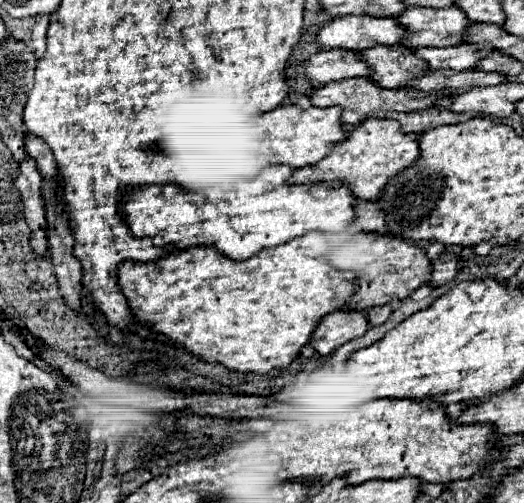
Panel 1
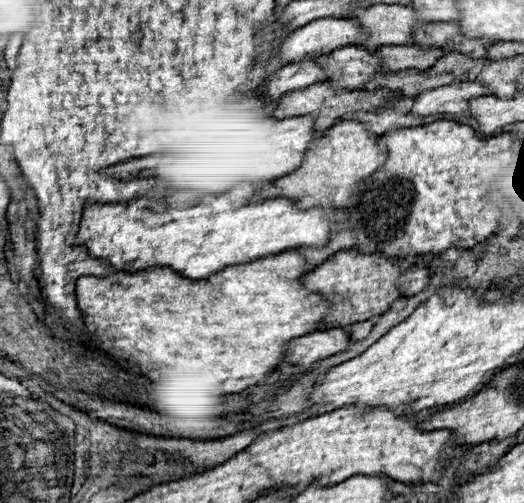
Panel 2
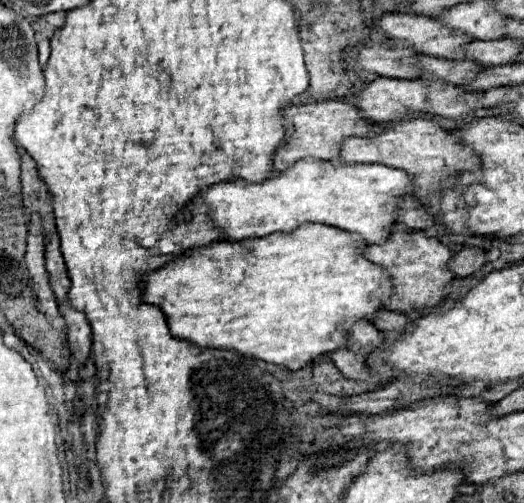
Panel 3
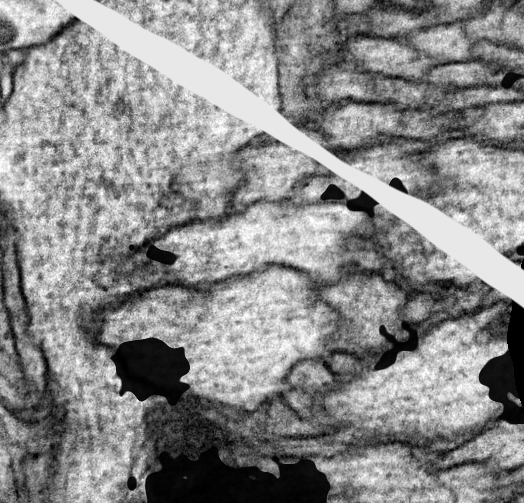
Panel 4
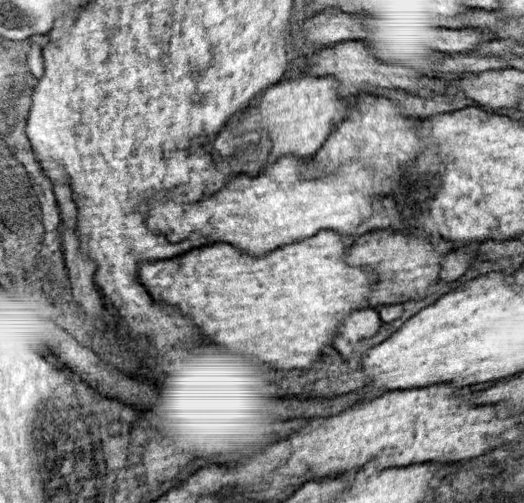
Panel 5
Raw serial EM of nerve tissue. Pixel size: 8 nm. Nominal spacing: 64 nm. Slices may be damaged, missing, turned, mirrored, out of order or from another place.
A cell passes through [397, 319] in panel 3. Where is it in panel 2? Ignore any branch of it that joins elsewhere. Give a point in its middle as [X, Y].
[357, 331]

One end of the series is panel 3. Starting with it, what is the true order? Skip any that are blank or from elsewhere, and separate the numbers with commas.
3, 4, 5, 1, 2

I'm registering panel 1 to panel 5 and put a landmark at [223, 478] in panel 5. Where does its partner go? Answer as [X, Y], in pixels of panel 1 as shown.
[202, 473]

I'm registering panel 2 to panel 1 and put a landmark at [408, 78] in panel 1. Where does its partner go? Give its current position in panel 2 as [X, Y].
[376, 77]

